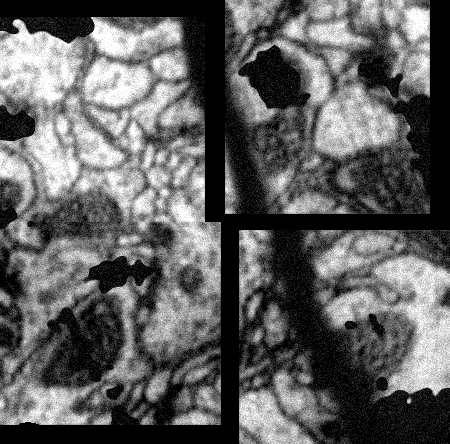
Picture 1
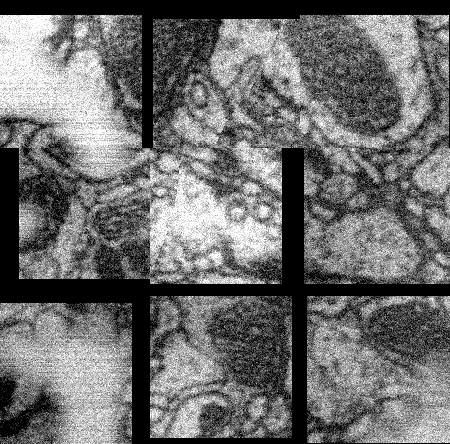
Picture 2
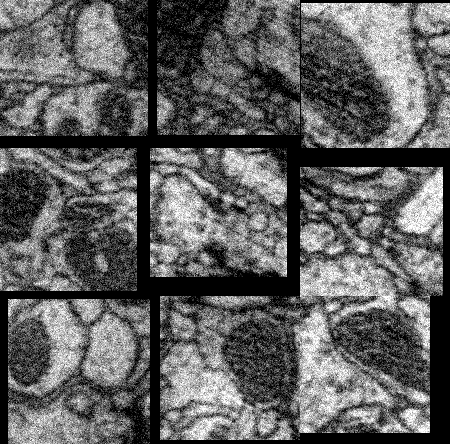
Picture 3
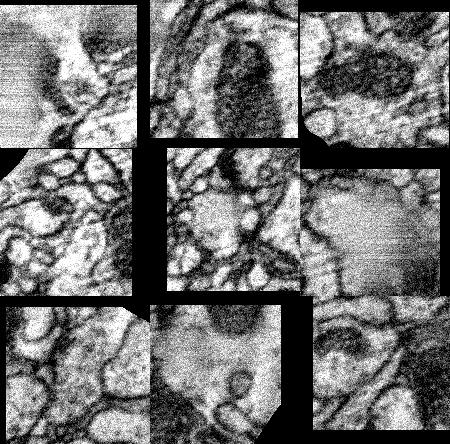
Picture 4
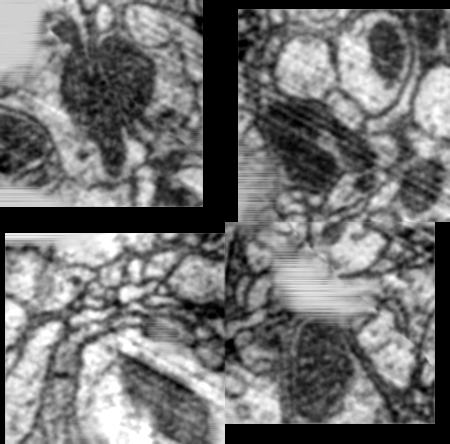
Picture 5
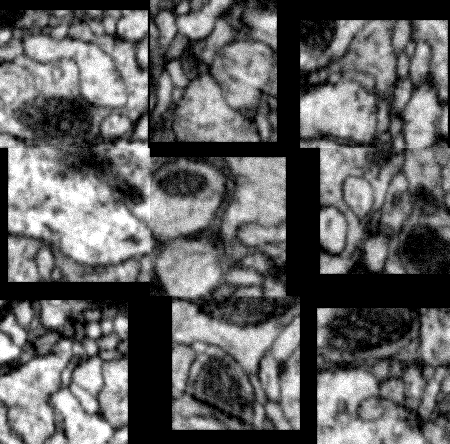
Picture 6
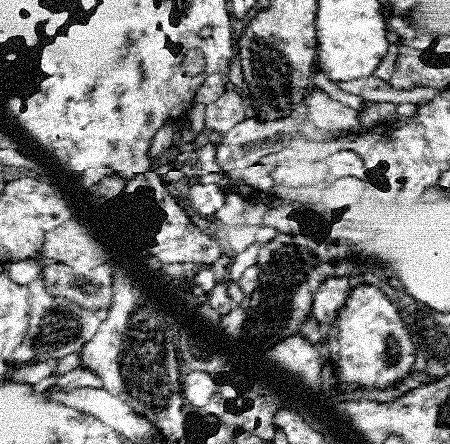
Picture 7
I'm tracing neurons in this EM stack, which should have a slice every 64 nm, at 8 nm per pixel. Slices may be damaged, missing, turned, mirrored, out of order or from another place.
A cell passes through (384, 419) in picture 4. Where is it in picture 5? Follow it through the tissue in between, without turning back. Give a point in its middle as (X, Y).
(391, 348)

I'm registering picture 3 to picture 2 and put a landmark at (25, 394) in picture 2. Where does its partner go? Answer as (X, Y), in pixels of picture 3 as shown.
(60, 373)

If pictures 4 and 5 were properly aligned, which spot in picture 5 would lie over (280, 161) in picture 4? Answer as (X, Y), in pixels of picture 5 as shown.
(172, 243)

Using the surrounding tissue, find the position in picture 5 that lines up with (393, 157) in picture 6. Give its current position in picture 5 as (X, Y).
(412, 176)

